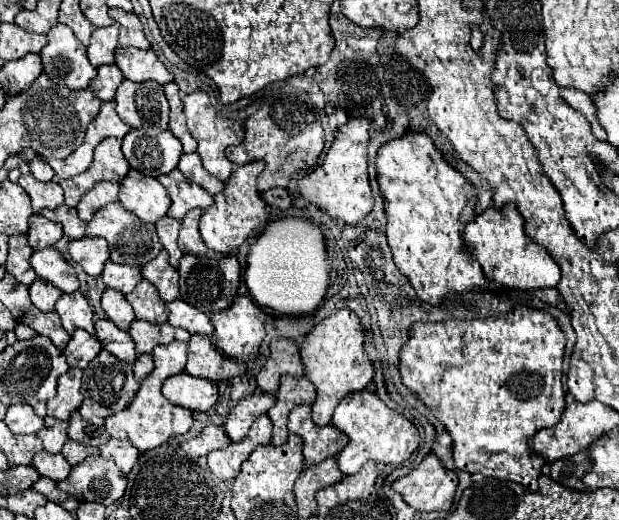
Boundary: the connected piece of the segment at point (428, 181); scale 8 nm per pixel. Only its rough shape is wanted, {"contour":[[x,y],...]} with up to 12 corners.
{"contour":[[409,131],[377,151],[387,241],[419,299],[485,287],[477,193]]}

